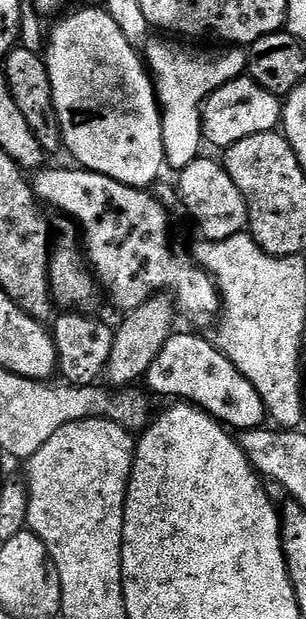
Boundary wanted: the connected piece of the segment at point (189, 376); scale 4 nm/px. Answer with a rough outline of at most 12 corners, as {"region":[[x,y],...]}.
{"region":[[173,333],[143,382],[236,433],[258,389],[209,338]]}

